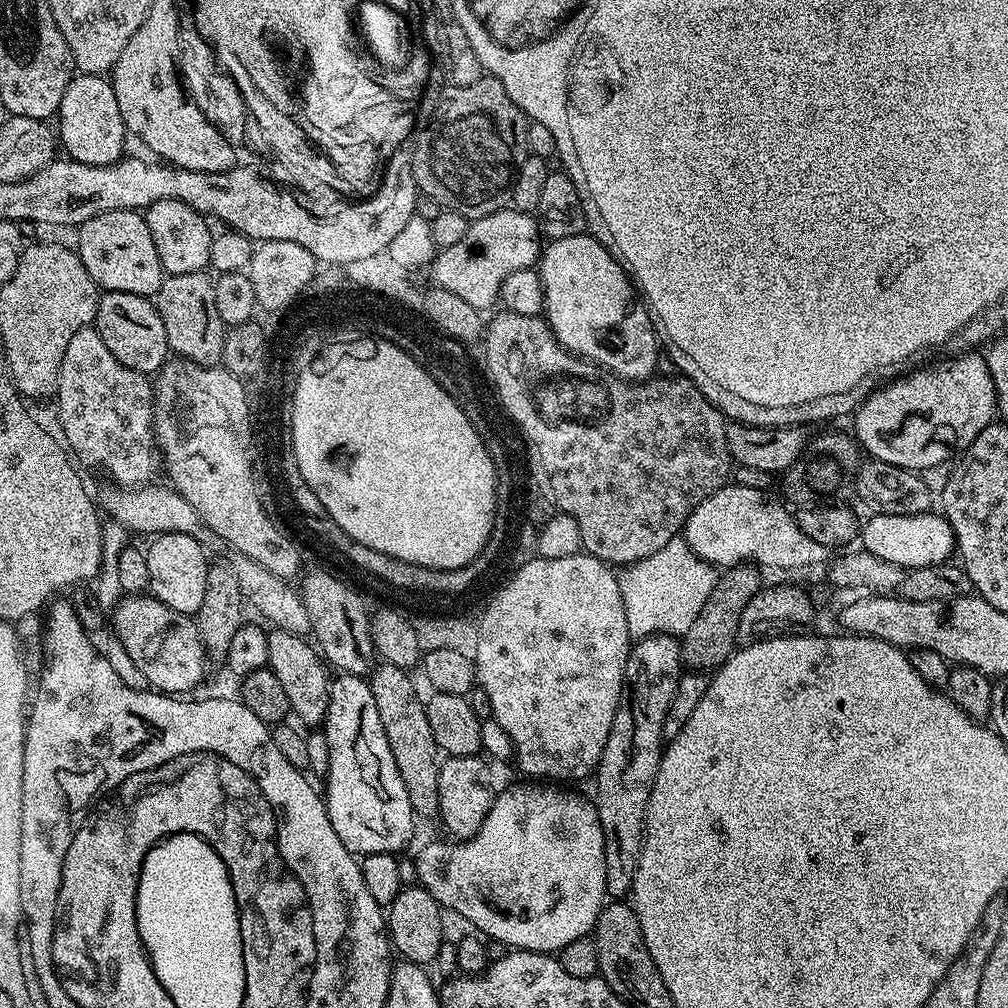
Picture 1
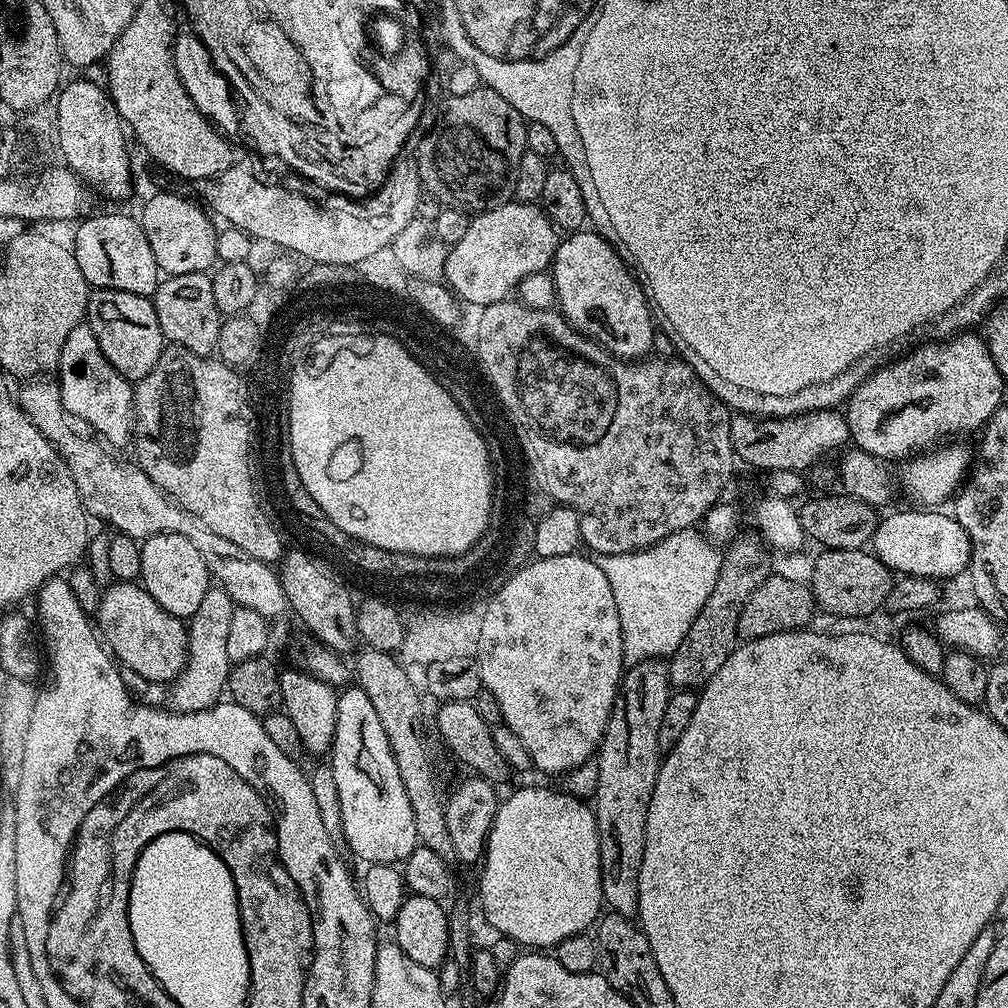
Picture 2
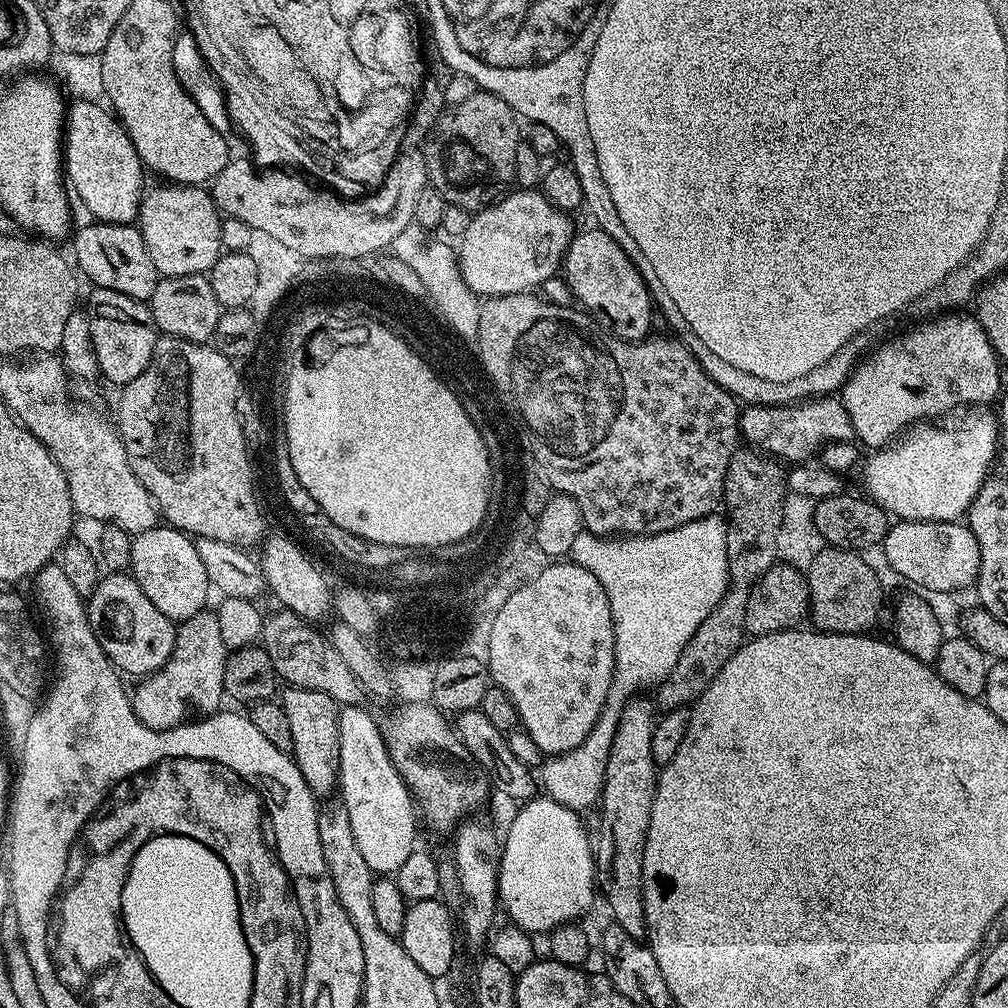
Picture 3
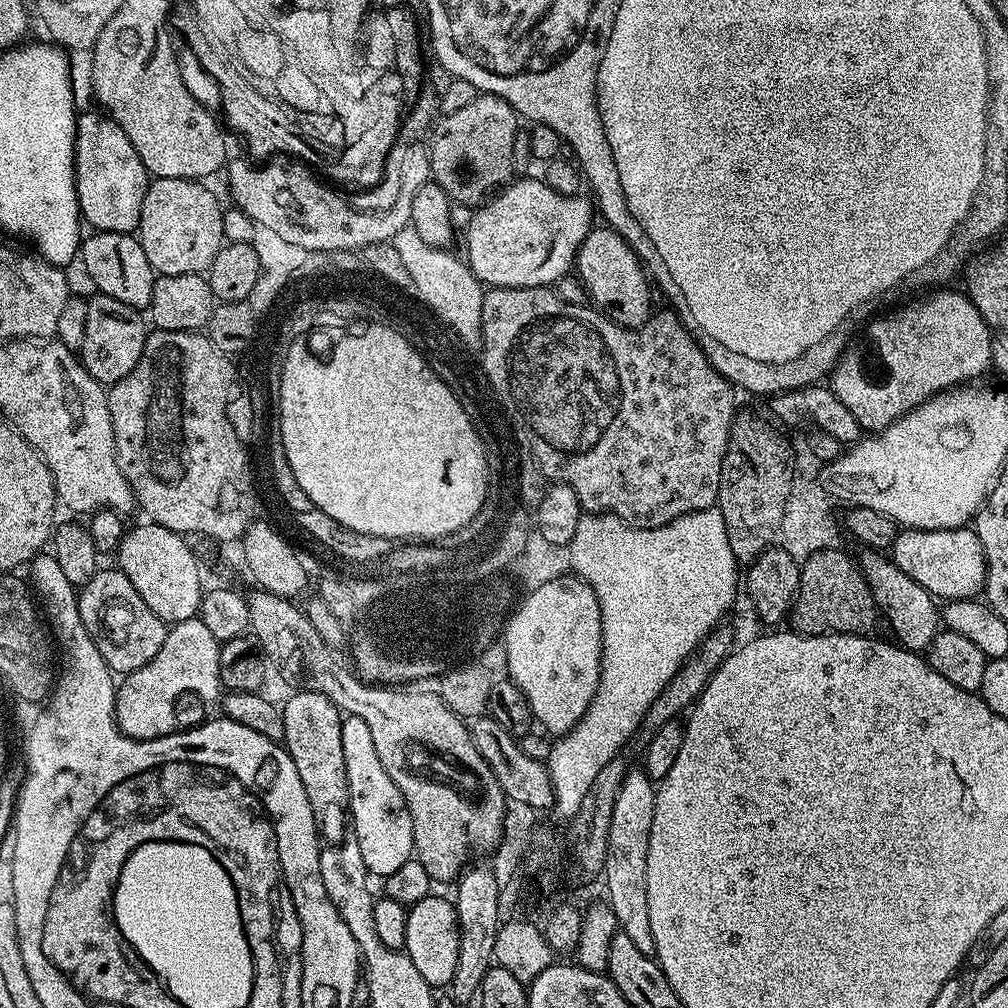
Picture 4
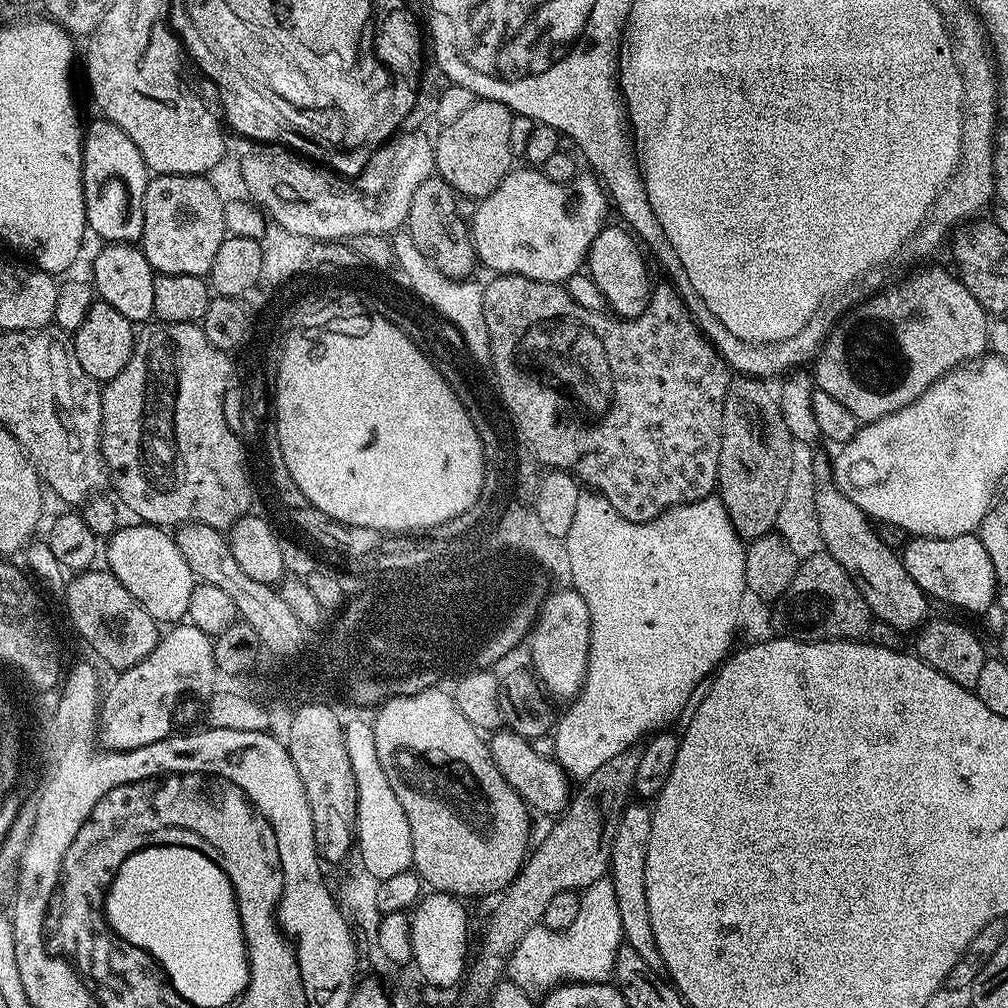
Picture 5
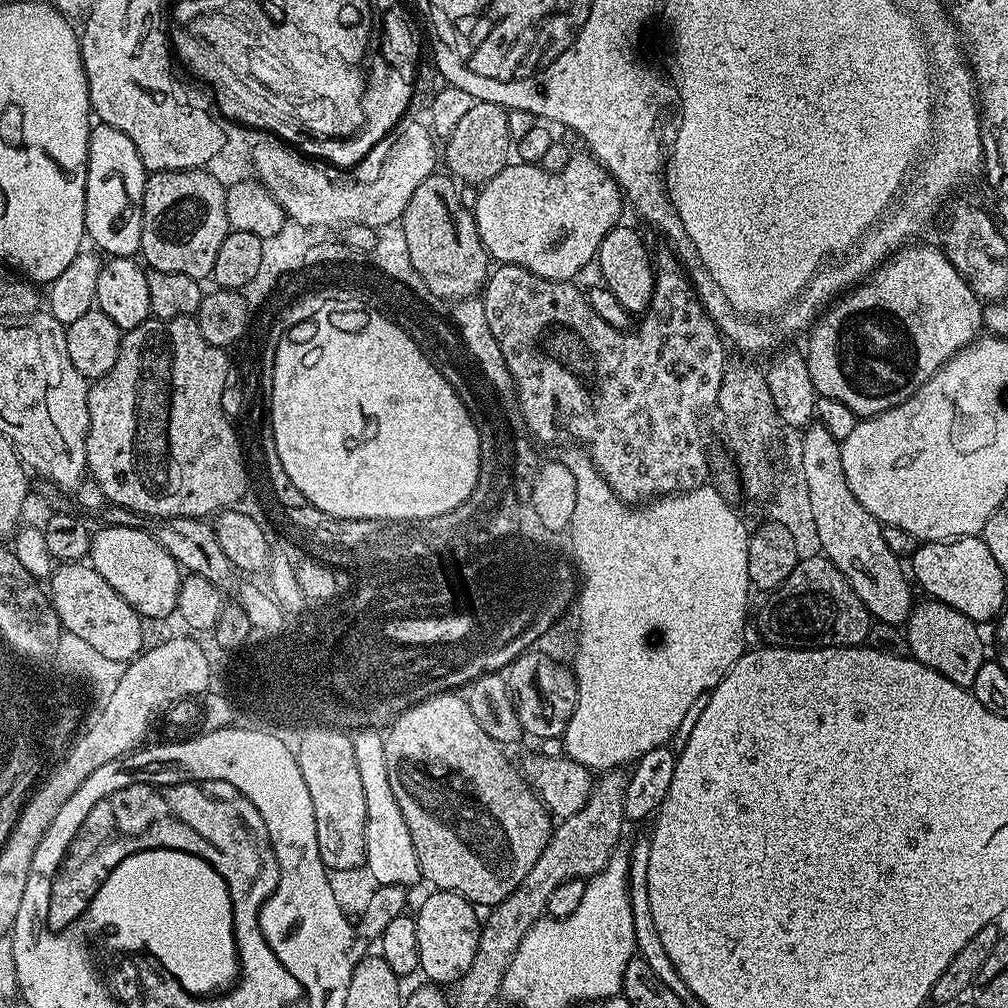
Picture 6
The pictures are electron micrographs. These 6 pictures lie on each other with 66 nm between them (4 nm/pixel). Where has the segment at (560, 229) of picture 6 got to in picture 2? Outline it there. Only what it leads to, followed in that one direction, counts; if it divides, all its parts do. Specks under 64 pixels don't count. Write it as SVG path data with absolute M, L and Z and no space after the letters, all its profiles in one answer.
M509 202L473 215L466 234L449 247L446 262L472 270L472 278L486 282L490 294L498 294L499 300L502 294L502 300L506 300L519 289L526 274L545 271L551 265L557 243L558 228L543 208L535 203Z

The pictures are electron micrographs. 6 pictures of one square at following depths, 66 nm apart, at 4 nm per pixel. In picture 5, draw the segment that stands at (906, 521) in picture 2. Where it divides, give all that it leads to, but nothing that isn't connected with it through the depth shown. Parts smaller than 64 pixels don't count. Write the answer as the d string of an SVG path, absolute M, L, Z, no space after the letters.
M979 535L955 536L945 540L917 536L904 545L902 559L906 574L910 574L925 596L933 601L941 600L964 612L984 612L996 604L994 562L990 562L990 554L986 554L986 546L982 546Z

